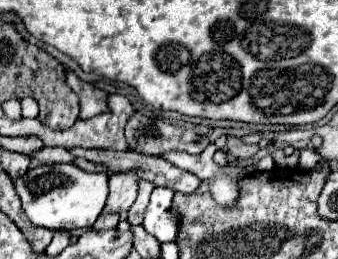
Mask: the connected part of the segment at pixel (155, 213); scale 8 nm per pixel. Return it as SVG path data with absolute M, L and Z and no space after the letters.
M154 187L150 203L144 213L144 223L142 223L144 229L152 233L160 243L174 241L178 231L176 215L170 213L172 197L174 197L174 191L170 191L168 187Z

